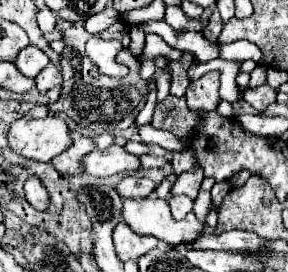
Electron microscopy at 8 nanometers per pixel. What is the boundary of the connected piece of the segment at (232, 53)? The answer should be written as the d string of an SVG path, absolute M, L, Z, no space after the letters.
M247 40L234 41L234 43L228 43L228 45L218 45L220 47L220 57L222 59L228 59L228 61L236 61L236 63L242 63L242 61L253 60L258 66L265 67L262 61L261 50L250 43Z

